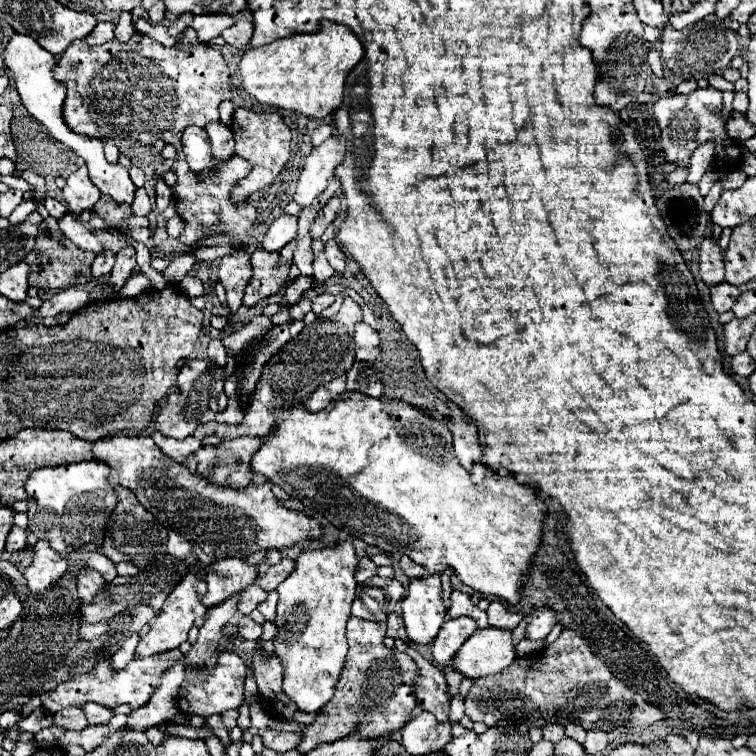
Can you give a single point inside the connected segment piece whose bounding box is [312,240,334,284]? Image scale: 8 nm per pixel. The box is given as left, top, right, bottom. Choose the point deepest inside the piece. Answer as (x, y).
(322, 270)

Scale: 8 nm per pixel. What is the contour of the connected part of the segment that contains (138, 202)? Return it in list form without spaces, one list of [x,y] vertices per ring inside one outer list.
[[[136,188],[136,196],[134,196],[134,202],[132,202],[132,210],[136,216],[148,216],[148,212],[152,210],[150,206],[150,198],[146,194],[144,188]]]

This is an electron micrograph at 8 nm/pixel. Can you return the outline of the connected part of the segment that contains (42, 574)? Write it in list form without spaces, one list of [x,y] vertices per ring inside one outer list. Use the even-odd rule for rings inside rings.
[[[38,540],[34,548],[36,548],[36,560],[24,572],[24,576],[28,580],[30,592],[40,594],[64,576],[68,564],[44,540]]]

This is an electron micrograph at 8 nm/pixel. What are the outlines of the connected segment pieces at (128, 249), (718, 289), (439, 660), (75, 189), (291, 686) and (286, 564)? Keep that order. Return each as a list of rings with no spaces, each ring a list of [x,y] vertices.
[[[124,246],[116,254],[116,264],[112,268],[112,278],[108,282],[118,286],[118,288],[122,288],[126,284],[126,278],[130,276],[130,272],[134,268],[136,268],[136,250],[132,246]]]
[[[728,282],[714,284],[712,290],[710,290],[714,310],[720,312],[720,314],[722,314],[722,312],[728,312],[728,310],[734,306],[734,302],[736,302],[736,298],[738,298],[740,294],[742,294],[740,288],[736,288],[736,286],[728,284]]]
[[[454,618],[448,620],[432,646],[432,658],[440,666],[452,664],[456,652],[462,648],[462,644],[476,632],[476,622],[472,618]]]
[[[80,166],[76,172],[72,172],[66,180],[66,186],[62,190],[62,198],[68,204],[68,210],[72,214],[82,214],[84,210],[90,210],[96,200],[100,198],[100,190],[92,184],[88,178],[88,168]]]
[[[338,542],[334,546],[324,548],[308,548],[302,550],[296,558],[294,572],[278,586],[278,610],[276,610],[276,648],[274,652],[284,660],[284,692],[298,704],[302,712],[318,712],[334,692],[334,684],[338,674],[342,672],[342,664],[348,652],[346,642],[346,620],[350,618],[350,606],[356,594],[356,568],[358,558],[354,546],[350,542]]]
[[[282,558],[278,564],[270,566],[262,576],[258,576],[256,584],[266,592],[276,590],[276,586],[284,580],[284,576],[288,576],[288,572],[292,572],[292,568],[294,568],[294,562],[290,558]]]

